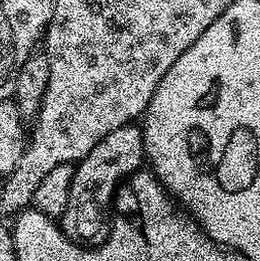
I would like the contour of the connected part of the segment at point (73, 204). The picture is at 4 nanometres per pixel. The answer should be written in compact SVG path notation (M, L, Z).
M139 124L123 125L118 131L110 131L106 139L94 143L94 151L75 162L74 183L70 183L70 199L58 219L60 230L77 245L100 245L112 229L112 212L116 190L120 182L132 176L145 164L144 130Z

